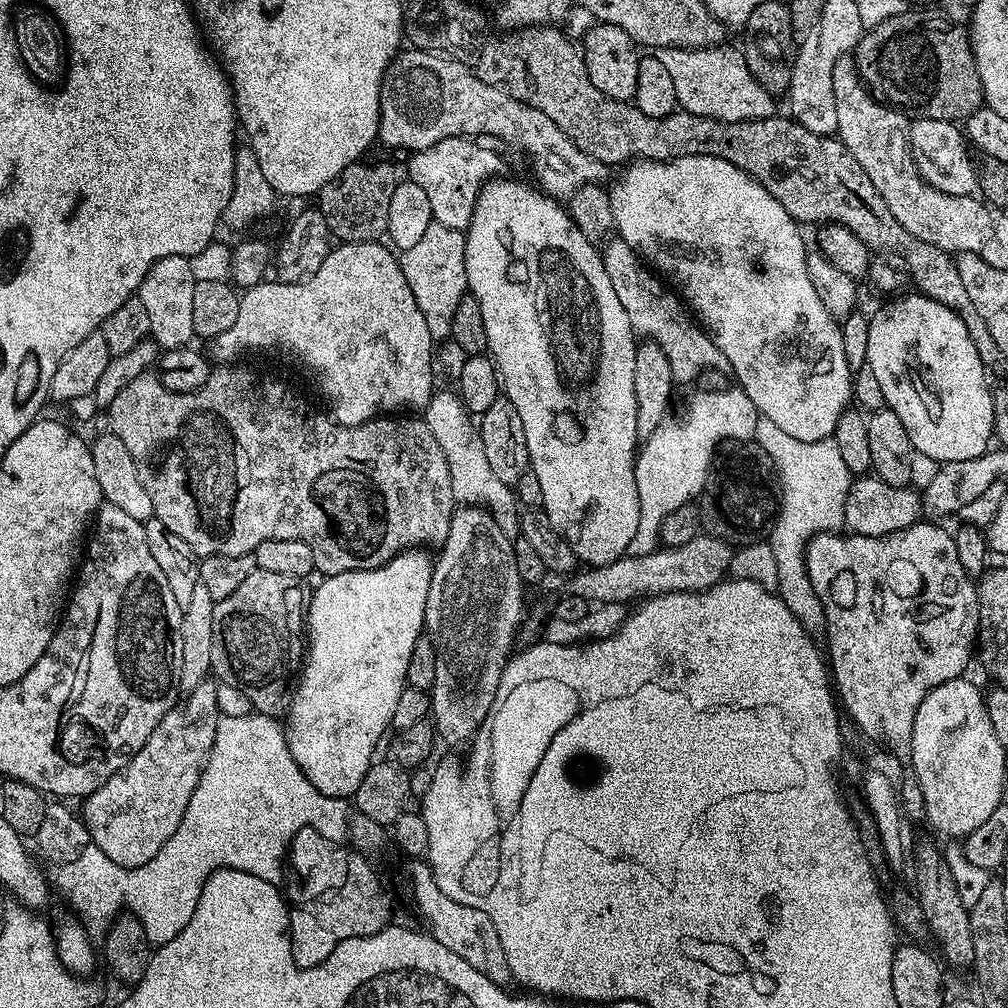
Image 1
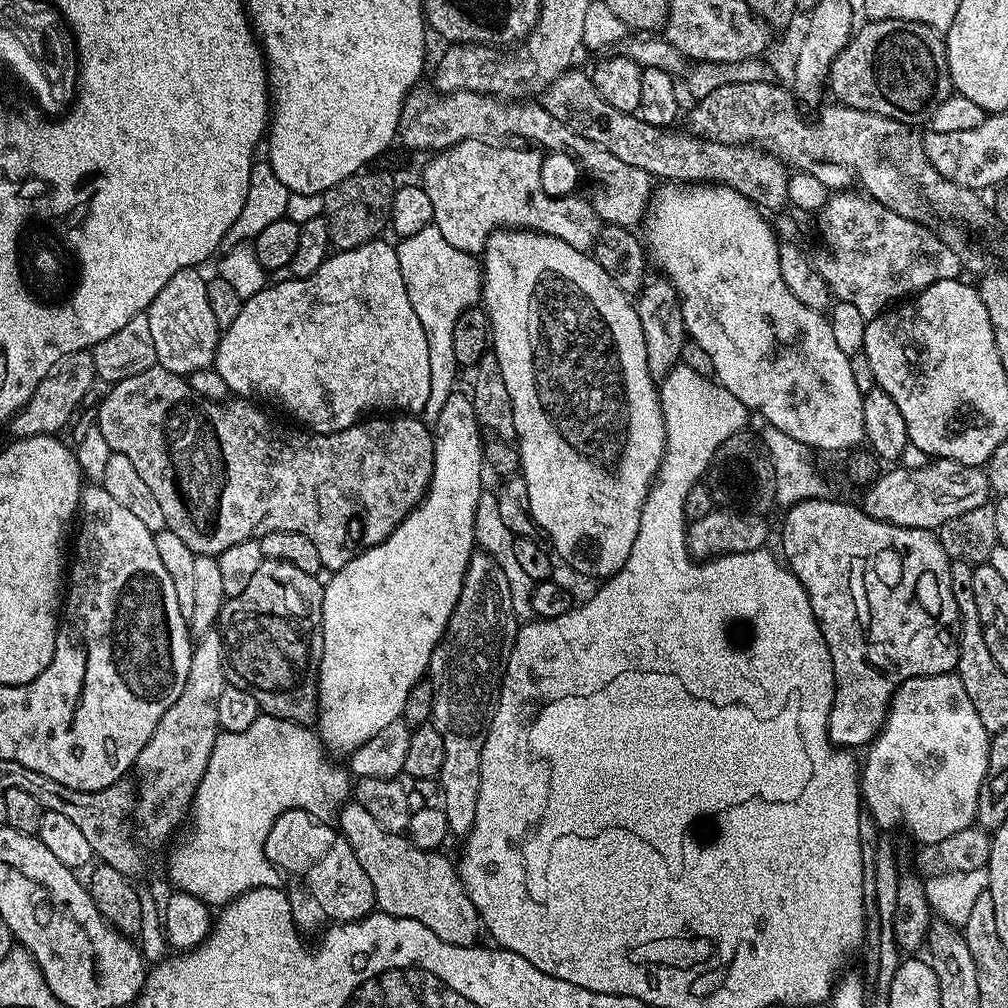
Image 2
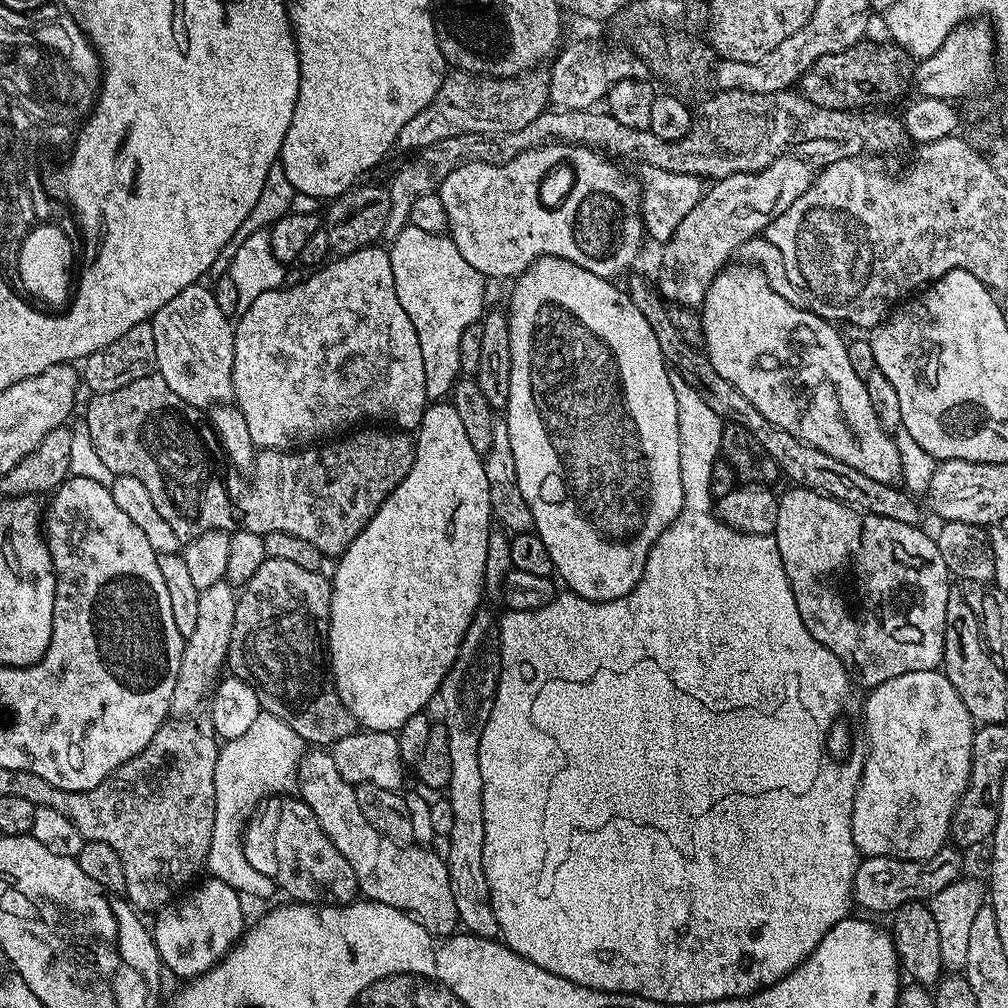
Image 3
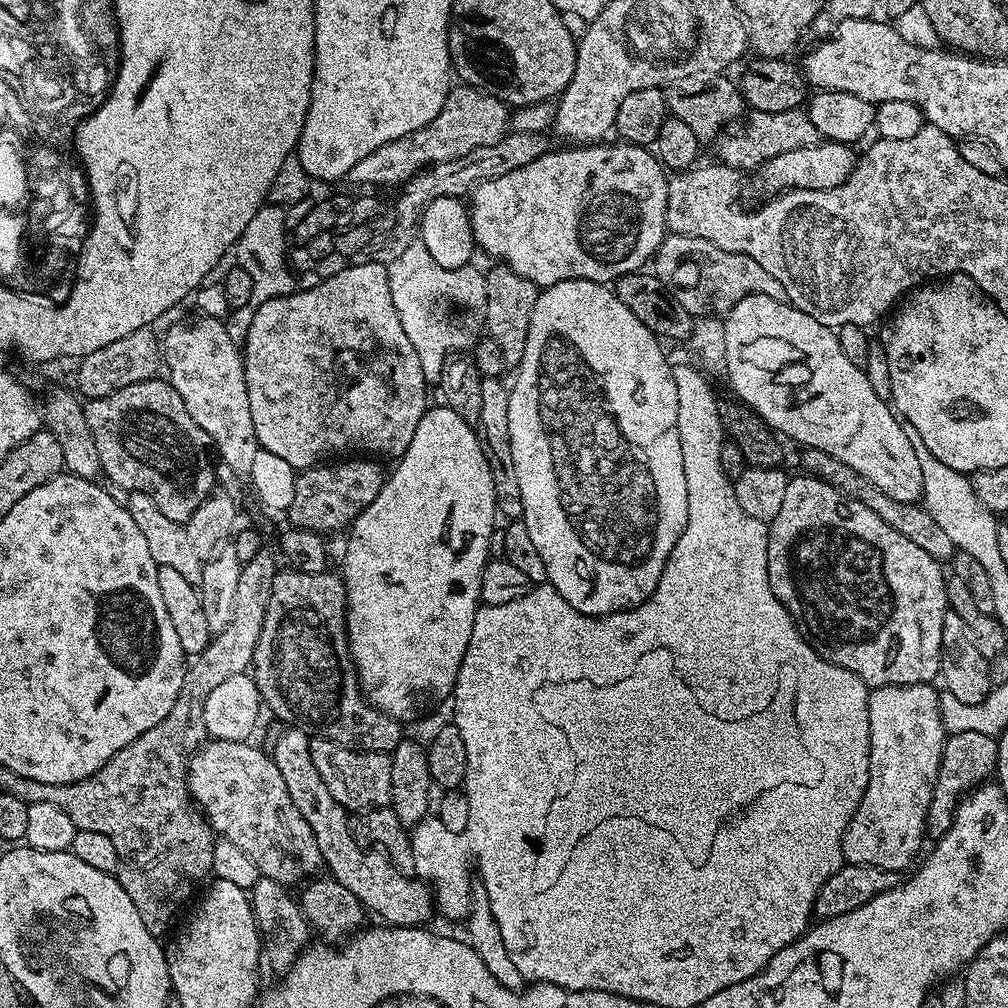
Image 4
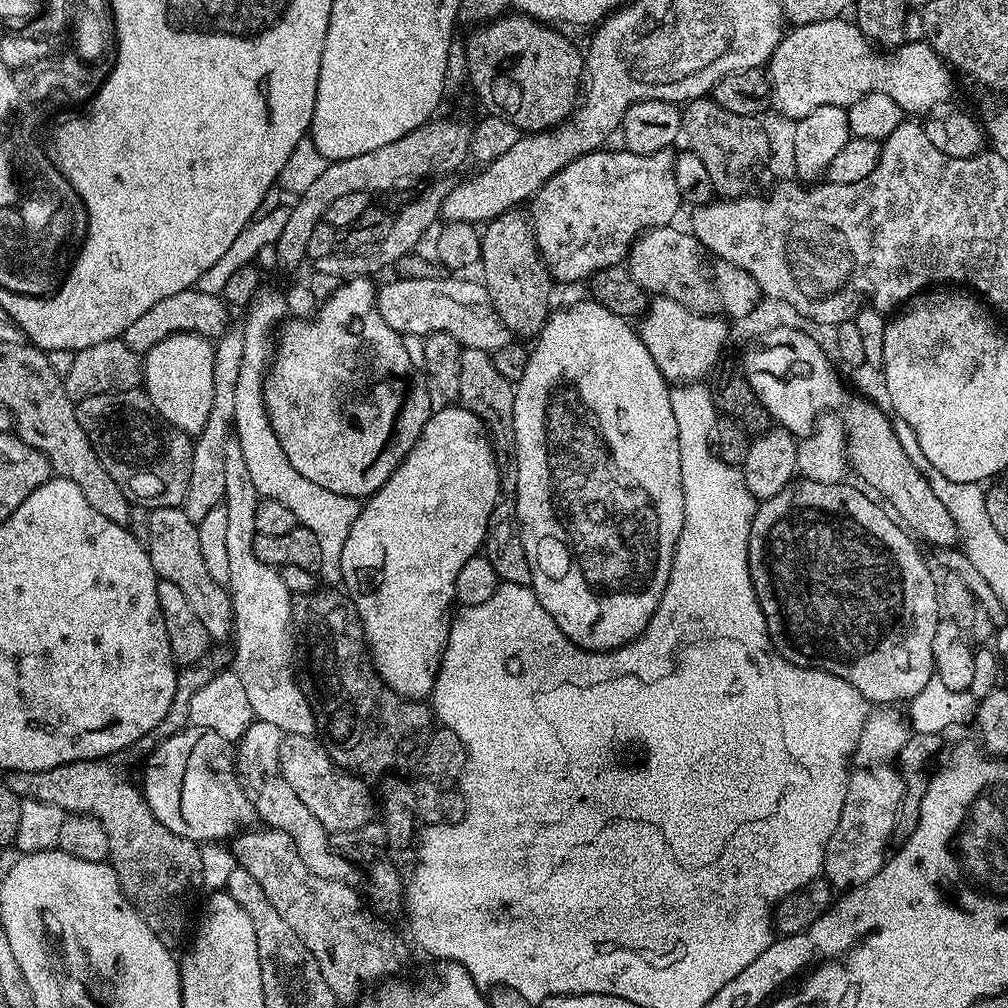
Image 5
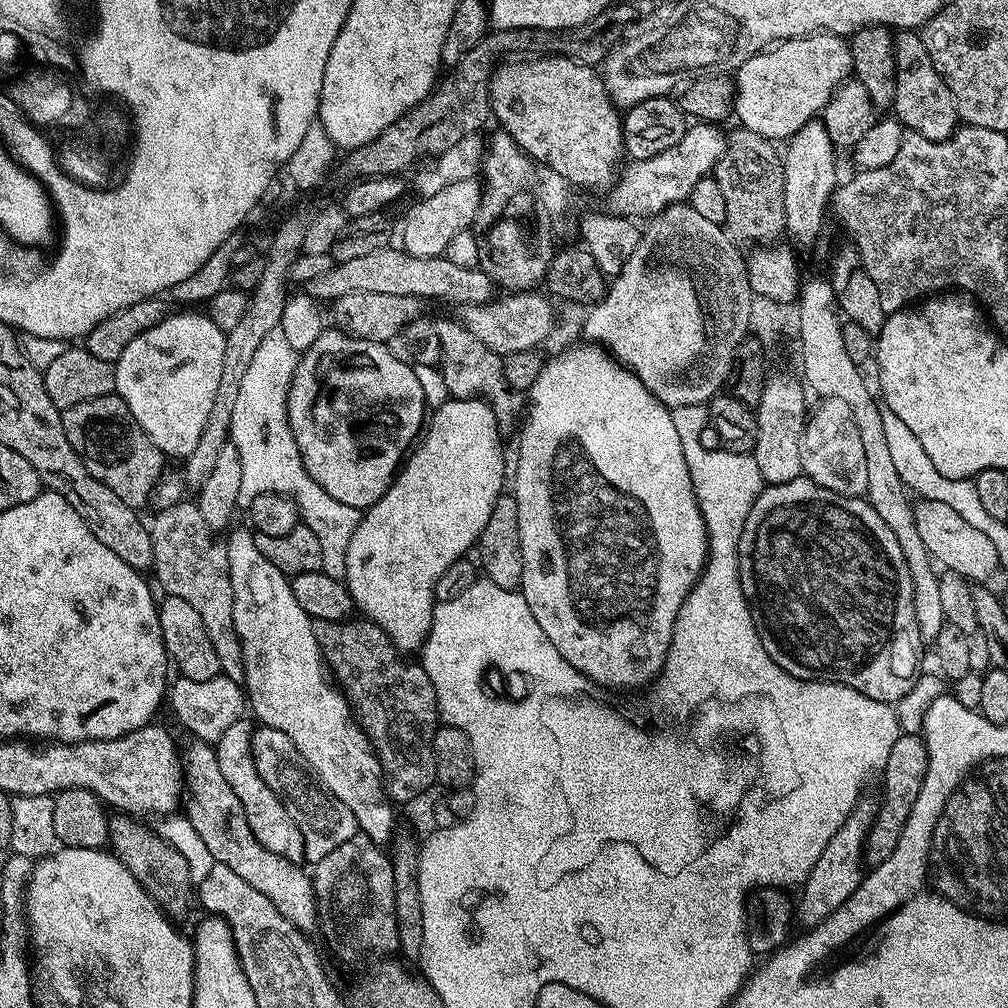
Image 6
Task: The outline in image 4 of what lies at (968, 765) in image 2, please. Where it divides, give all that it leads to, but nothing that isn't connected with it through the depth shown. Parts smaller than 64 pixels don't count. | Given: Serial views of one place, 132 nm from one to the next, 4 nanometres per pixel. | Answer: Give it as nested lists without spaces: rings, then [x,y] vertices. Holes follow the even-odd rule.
[[[887,684],[873,688],[868,694],[870,710],[870,766],[868,785],[862,802],[854,810],[842,838],[844,858],[850,864],[881,867],[884,871],[903,873],[903,868],[917,859],[916,851],[926,840],[928,807],[932,787],[938,778],[940,755],[946,731],[940,721],[940,692],[932,684]]]

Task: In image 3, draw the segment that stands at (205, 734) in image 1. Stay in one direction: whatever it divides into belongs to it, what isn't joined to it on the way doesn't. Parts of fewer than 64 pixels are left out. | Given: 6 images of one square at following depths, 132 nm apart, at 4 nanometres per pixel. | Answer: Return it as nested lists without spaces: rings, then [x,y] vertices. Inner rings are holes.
[[[222,579],[214,586],[206,586],[198,598],[198,622],[194,634],[186,637],[182,650],[182,662],[178,662],[178,682],[174,682],[172,712],[192,714],[197,711],[200,699],[213,691],[214,685],[221,679],[228,658],[230,630],[234,630],[234,610],[236,609],[237,589]]]

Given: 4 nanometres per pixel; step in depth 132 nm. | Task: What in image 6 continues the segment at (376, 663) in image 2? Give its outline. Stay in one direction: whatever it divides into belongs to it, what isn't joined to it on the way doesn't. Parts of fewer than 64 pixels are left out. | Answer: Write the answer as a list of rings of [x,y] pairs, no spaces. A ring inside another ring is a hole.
[[[448,399],[431,413],[422,439],[403,461],[386,494],[360,517],[360,525],[356,527],[347,552],[348,593],[353,603],[368,615],[365,617],[380,627],[401,650],[421,647],[432,624],[438,578],[446,574],[453,562],[463,560],[468,549],[479,541],[494,510],[494,502],[498,502],[505,491],[505,449],[500,448],[500,435],[496,412],[487,399]]]

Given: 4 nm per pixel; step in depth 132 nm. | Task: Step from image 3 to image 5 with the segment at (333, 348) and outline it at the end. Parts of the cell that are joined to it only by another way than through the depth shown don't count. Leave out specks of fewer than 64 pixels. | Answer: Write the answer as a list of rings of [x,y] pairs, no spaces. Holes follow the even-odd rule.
[[[366,276],[345,280],[317,307],[311,318],[289,319],[289,324],[285,326],[284,333],[280,336],[280,344],[278,340],[278,347],[275,349],[274,359],[271,361],[264,386],[264,405],[268,407],[268,417],[272,423],[272,429],[278,434],[278,440],[282,442],[282,450],[286,450],[286,458],[290,458],[290,466],[294,466],[294,470],[298,470],[302,478],[310,478],[310,482],[323,486],[325,490],[334,490],[334,494],[346,494],[357,498],[373,496],[388,481],[390,474],[394,474],[396,467],[403,462],[406,453],[412,449],[414,442],[420,437],[420,431],[424,429],[424,424],[432,412],[428,397],[429,385],[425,377],[418,371],[417,365],[410,362],[410,354],[406,354],[406,346],[400,333],[386,326],[386,322],[382,322],[380,316],[364,316],[364,312],[360,312],[360,324],[364,324],[364,328],[356,328],[356,336],[344,336],[344,344],[340,344],[340,348],[344,348],[344,360],[340,360],[340,368],[344,368],[344,372],[332,372],[332,368],[336,368],[336,356],[332,356],[332,348],[336,348],[336,308],[340,308],[340,304],[376,304],[378,288],[375,283],[373,285],[371,283],[373,281]],[[356,360],[360,360],[360,364],[368,364],[368,372],[372,372],[372,396],[368,396],[368,392],[360,396],[360,392],[348,392],[348,388],[344,388],[344,380],[348,380],[348,368],[360,368]],[[340,420],[356,420],[356,432],[340,432]]]

